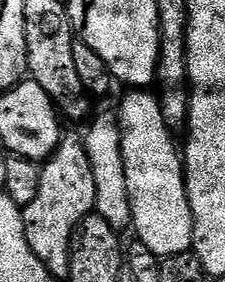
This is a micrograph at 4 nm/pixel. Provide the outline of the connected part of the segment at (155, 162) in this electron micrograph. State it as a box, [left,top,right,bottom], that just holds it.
[117,90,194,258]

